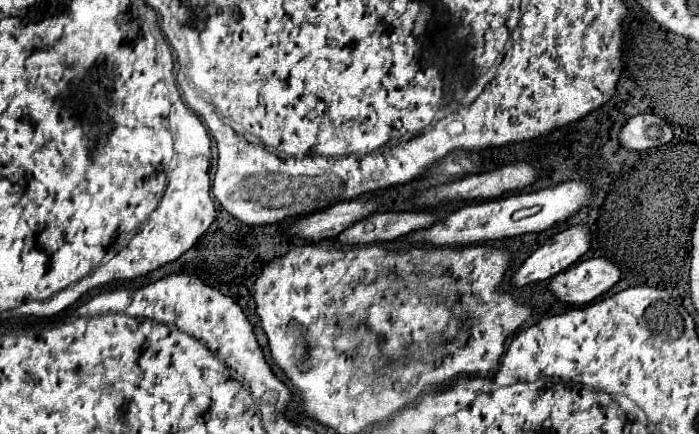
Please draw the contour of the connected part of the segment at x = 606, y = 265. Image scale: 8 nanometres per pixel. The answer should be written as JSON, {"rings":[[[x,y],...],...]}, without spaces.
{"rings":[[[593,257],[579,261],[567,271],[555,275],[547,283],[547,289],[561,303],[585,305],[603,295],[605,291],[609,291],[619,281],[619,277],[621,273],[611,261],[603,257]]]}

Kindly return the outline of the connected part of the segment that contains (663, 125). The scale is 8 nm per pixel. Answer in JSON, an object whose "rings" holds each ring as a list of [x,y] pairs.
{"rings":[[[653,113],[631,117],[619,131],[619,145],[631,151],[667,145],[673,139],[673,129],[665,119]]]}

